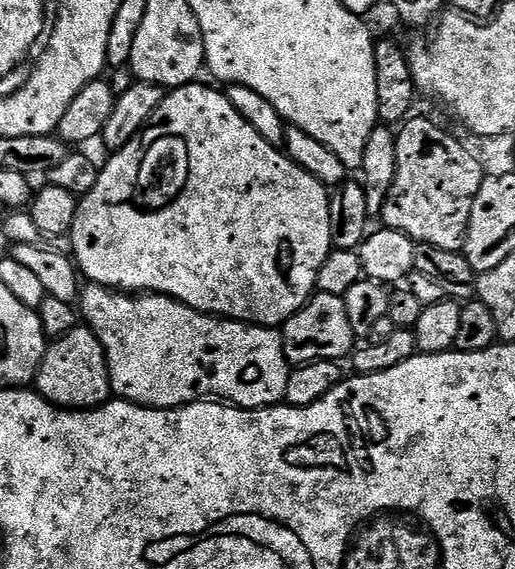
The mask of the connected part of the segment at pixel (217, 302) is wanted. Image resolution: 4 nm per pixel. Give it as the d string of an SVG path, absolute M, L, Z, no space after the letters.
M201 83L184 84L182 88L172 89L151 114L148 126L142 128L135 138L131 138L127 146L108 157L110 160L103 164L99 182L95 182L95 187L77 201L77 213L71 233L71 255L80 275L86 281L102 284L104 288L124 290L129 294L169 296L191 306L196 312L208 312L211 316L226 320L240 320L242 324L280 329L315 295L319 266L327 262L329 253L334 249L329 209L331 192L315 177L307 174L307 170L289 159L278 145L267 142L267 138L263 138L259 130L255 130L255 126L251 126L251 122L247 122L247 118L243 118L239 110L235 110L235 106L231 106L224 91L216 92Z

